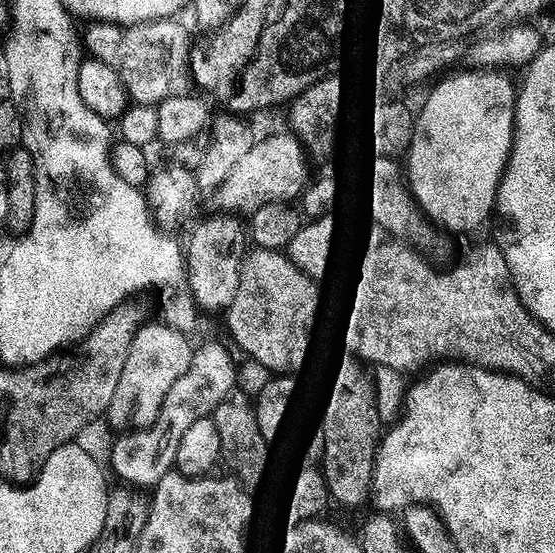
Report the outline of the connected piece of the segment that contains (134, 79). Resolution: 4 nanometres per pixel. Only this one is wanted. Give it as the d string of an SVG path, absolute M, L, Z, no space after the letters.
M162 19L160 21L144 21L138 25L131 25L125 28L108 23L95 23L83 33L83 41L94 58L108 65L119 75L130 102L139 105L152 105L156 107L163 99L174 97L180 93L189 93L191 87L189 33L177 22L177 19Z

